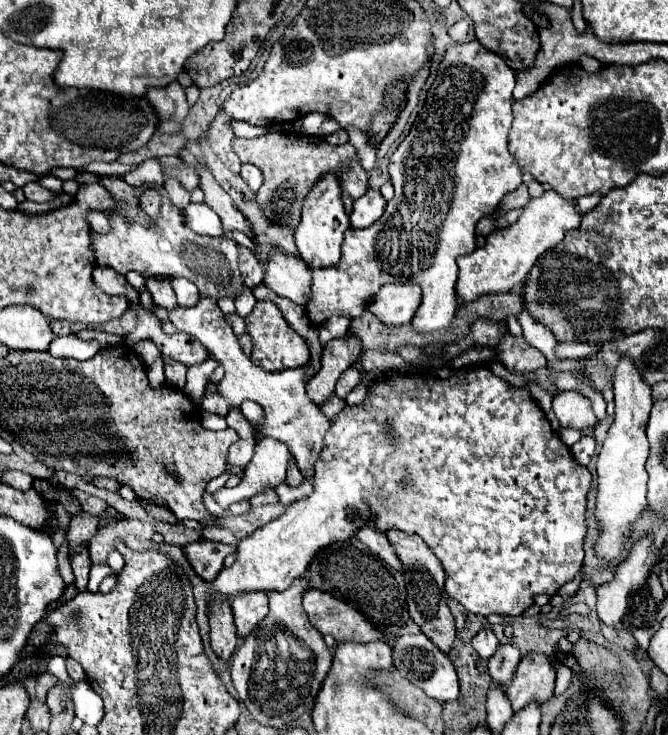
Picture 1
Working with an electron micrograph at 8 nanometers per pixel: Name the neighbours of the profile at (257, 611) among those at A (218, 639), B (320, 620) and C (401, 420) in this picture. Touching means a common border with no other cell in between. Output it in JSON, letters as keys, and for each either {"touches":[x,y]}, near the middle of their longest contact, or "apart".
{"A":{"touches":[233,621]},"B":"apart","C":{"touches":[248,592]}}

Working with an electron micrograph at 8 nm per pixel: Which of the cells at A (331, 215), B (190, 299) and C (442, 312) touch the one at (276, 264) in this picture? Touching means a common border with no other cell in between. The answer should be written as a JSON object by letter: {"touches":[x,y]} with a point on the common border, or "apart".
{"A":{"touches":[303,261]},"B":"apart","C":{"touches":[311,287]}}

